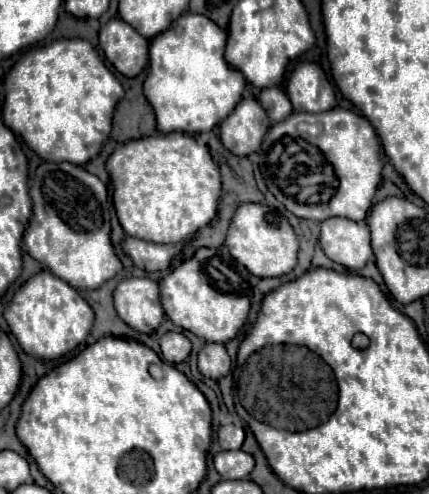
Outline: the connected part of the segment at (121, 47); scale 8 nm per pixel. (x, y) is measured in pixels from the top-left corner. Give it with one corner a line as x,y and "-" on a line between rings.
114,18
100,28
100,48
106,60
128,78
138,76
148,64
148,40
122,18

